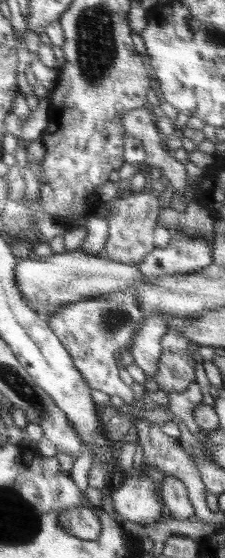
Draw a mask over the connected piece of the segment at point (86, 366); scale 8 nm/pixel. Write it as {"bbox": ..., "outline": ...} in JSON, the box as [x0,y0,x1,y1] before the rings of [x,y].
{"bbox":[46,290,145,405],"outline":[[[122,290],[121,292],[103,295],[102,297],[66,304],[60,310],[52,312],[49,315],[48,321],[46,321],[46,324],[54,331],[58,340],[66,347],[66,351],[70,353],[74,366],[76,366],[80,374],[85,378],[86,384],[88,384],[91,390],[100,391],[110,396],[119,396],[129,405],[134,402],[134,392],[130,385],[124,384],[120,380],[120,370],[116,366],[116,356],[127,351],[133,342],[133,336],[139,328],[140,323],[145,319],[138,302],[139,296],[137,296],[135,290]]]}

